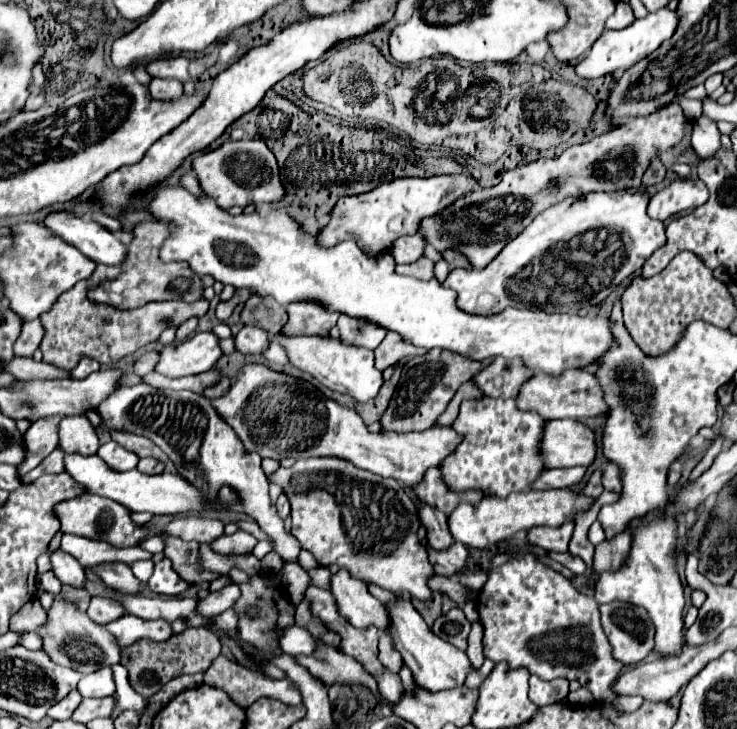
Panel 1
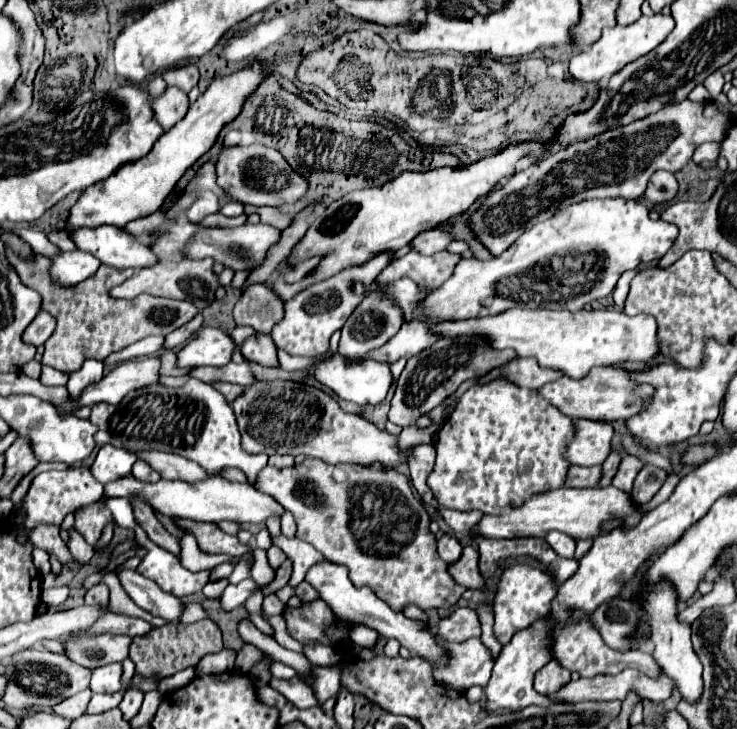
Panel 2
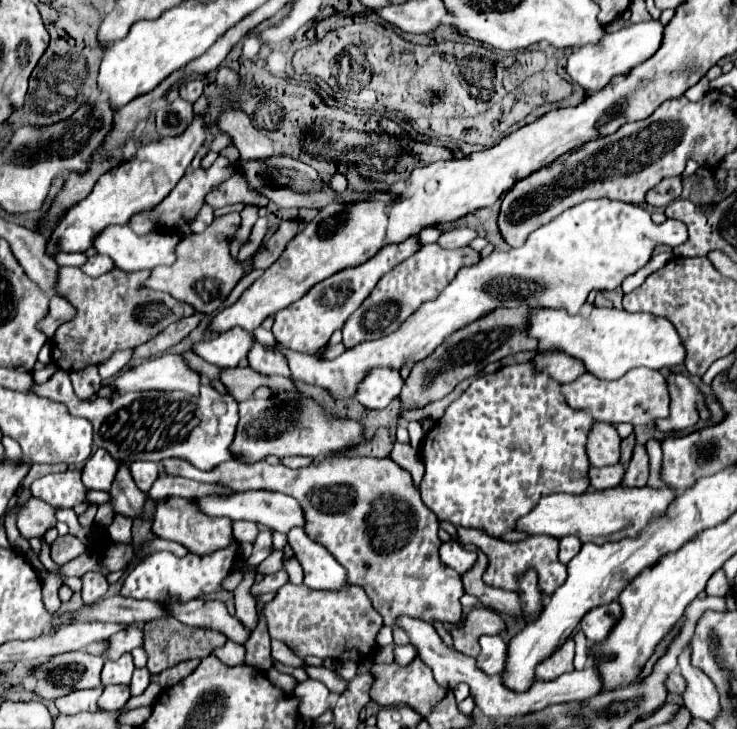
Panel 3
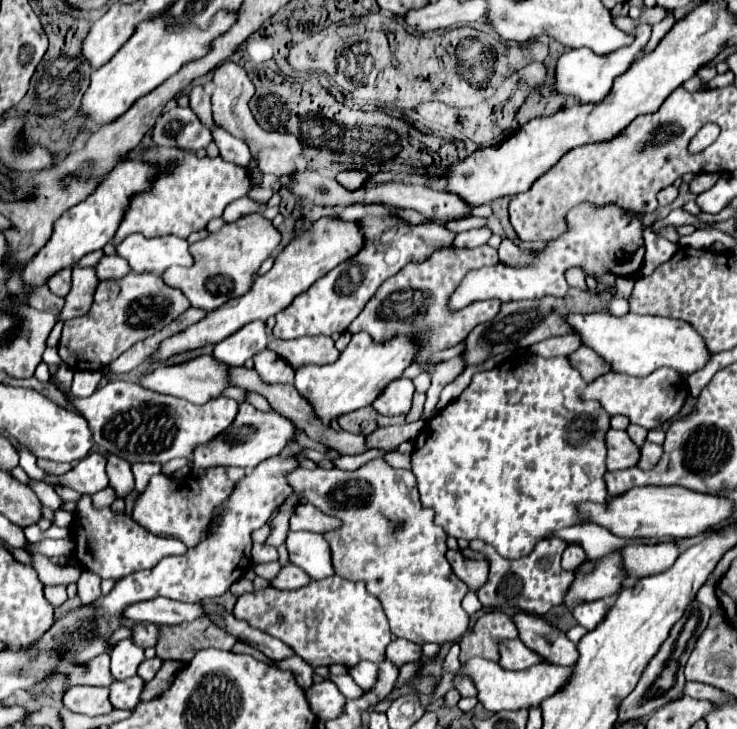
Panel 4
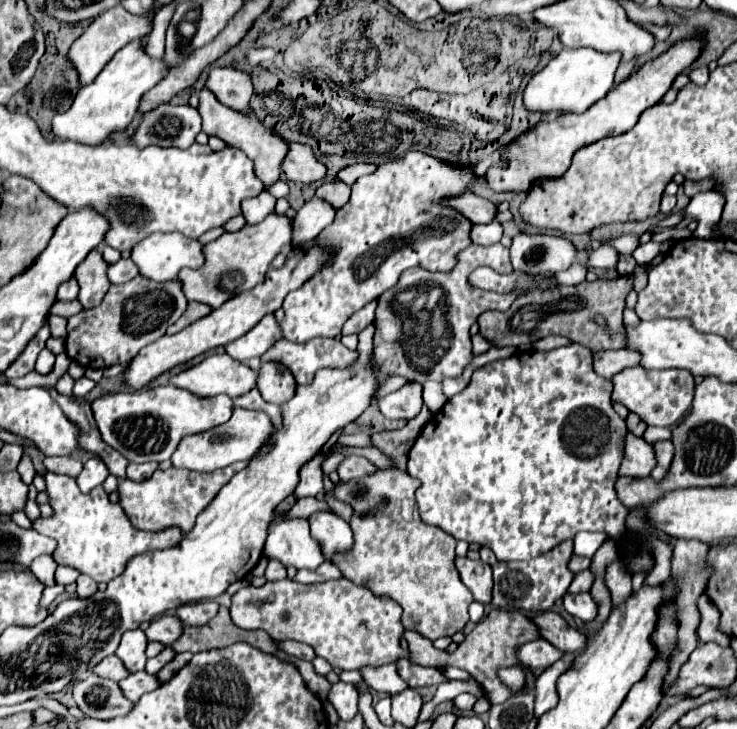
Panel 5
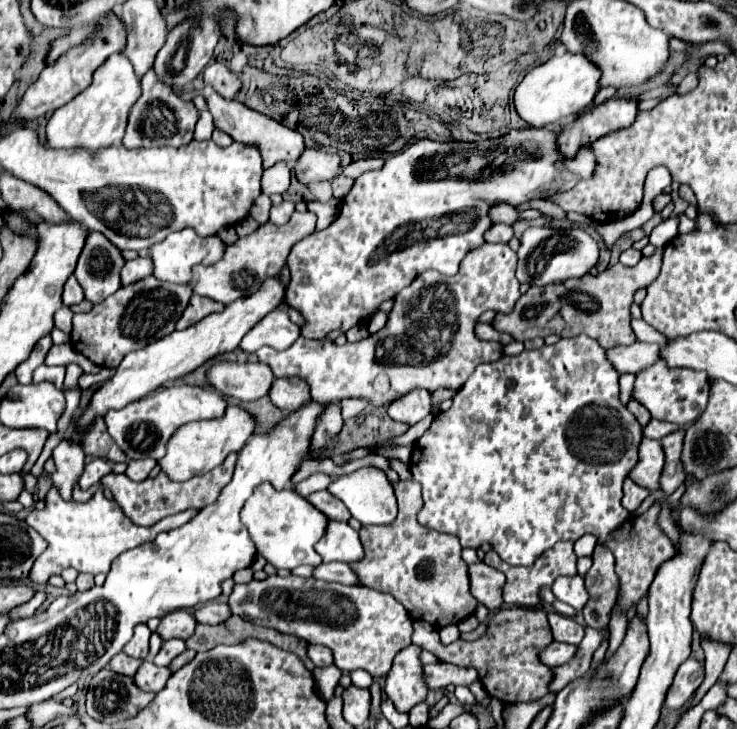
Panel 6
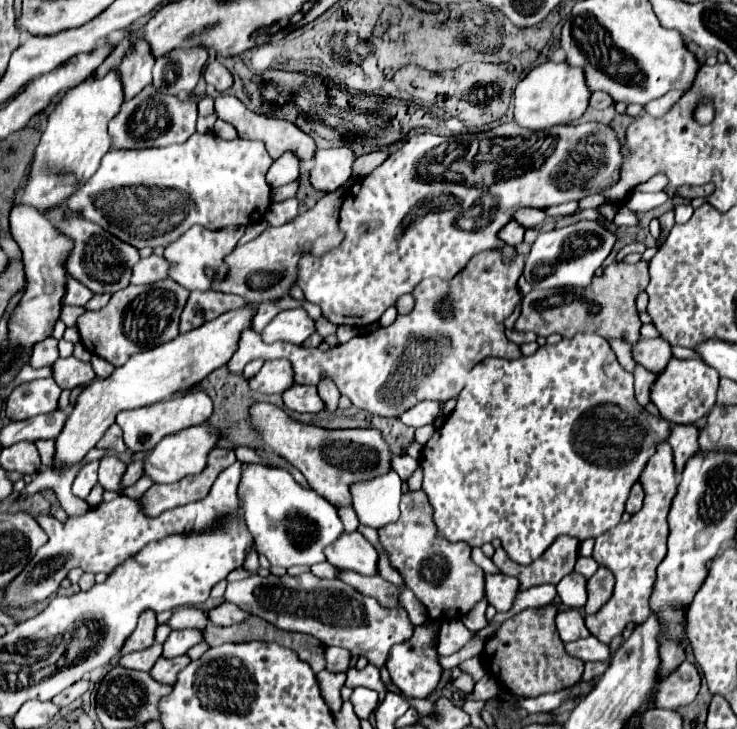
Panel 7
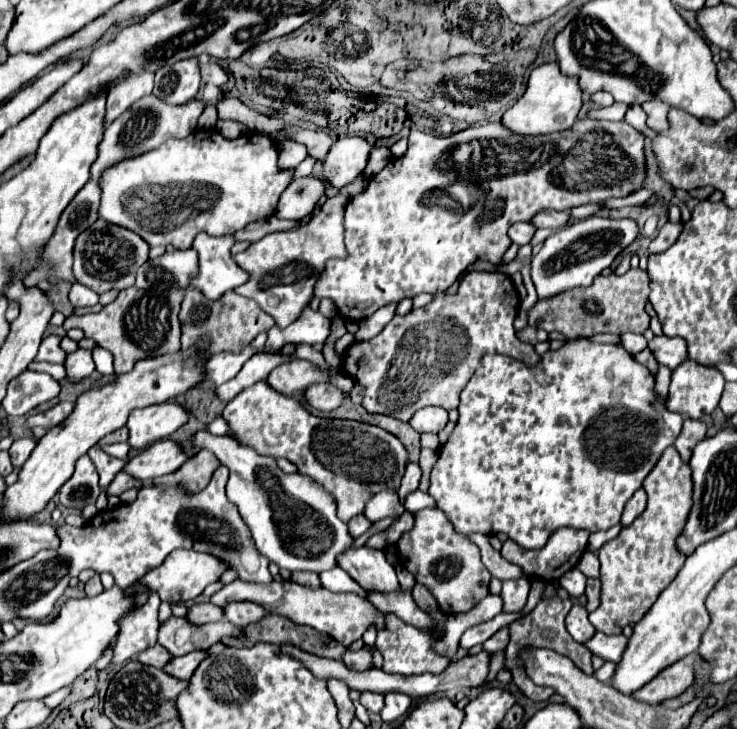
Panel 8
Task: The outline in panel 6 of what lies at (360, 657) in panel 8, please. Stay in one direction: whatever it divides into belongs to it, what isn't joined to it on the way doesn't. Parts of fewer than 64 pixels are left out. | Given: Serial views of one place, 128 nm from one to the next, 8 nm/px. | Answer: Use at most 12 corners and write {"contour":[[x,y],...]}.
{"contour":[[308,644],[308,658],[314,666],[332,664],[328,648]]}

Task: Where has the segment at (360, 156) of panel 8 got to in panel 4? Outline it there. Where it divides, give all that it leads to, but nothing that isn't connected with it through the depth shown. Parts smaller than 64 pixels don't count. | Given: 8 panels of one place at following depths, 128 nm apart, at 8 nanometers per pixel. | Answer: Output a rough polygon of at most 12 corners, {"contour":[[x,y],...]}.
{"contour":[[214,70],[214,122],[244,140],[262,174],[296,170],[296,136],[254,120],[246,70]]}

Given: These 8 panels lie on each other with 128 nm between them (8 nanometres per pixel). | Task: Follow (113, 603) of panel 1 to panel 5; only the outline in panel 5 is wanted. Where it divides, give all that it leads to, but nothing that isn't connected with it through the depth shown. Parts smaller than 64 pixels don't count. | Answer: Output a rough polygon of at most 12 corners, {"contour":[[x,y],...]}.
{"contour":[[78,576],[78,596],[90,598],[98,584],[90,576]]}

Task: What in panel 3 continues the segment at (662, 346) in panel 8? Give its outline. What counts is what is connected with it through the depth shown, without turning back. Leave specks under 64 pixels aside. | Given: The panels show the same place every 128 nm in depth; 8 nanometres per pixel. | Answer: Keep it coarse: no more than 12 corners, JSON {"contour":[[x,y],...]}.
{"contour":[[536,354],[532,366],[558,384],[584,374],[576,360],[560,354]]}

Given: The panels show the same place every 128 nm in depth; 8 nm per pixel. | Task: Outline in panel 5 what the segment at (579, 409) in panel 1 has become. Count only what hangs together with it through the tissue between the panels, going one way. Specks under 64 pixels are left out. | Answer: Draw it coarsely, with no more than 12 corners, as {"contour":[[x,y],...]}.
{"contour":[[624,368],[612,402],[648,426],[678,424],[696,386],[690,372]]}

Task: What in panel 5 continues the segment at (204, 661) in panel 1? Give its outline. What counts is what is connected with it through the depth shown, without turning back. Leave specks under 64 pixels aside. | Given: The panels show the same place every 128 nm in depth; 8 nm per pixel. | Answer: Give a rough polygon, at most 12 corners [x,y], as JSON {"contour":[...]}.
{"contour":[[228,608],[204,626],[184,626],[174,652],[202,652],[246,642],[274,654],[274,640],[238,628]]}

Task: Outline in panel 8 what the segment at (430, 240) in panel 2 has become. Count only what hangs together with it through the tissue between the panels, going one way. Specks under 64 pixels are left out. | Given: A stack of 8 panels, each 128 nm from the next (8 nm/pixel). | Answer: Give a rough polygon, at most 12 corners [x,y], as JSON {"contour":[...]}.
{"contour":[[516,222],[508,236],[514,244],[528,244],[536,228],[530,222]]}

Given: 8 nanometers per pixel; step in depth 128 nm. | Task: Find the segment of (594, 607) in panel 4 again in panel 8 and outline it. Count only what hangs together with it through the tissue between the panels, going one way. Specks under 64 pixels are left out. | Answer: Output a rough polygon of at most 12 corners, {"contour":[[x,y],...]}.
{"contour":[[572,568],[558,580],[570,594],[580,598],[586,588],[586,576]]}

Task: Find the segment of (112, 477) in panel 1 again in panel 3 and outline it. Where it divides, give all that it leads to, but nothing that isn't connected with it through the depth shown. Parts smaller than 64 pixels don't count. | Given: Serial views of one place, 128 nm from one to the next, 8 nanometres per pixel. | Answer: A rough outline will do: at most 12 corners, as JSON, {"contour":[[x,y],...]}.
{"contour":[[268,490],[208,494],[192,500],[210,518],[250,520],[273,533],[304,526],[296,500]]}

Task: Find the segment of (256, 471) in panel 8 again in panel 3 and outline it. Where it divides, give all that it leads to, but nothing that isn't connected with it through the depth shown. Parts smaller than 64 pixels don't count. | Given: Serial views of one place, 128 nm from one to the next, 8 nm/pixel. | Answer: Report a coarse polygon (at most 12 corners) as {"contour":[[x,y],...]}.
{"contour":[[302,528],[288,534],[304,584],[312,590],[346,586],[344,568]]}

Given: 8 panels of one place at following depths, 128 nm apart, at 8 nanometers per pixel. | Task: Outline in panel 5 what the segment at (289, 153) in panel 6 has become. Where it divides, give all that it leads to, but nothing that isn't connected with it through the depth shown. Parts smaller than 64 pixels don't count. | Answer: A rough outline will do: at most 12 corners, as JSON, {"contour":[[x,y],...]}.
{"contour":[[200,92],[208,136],[240,148],[268,190],[280,176],[286,144],[256,116]]}

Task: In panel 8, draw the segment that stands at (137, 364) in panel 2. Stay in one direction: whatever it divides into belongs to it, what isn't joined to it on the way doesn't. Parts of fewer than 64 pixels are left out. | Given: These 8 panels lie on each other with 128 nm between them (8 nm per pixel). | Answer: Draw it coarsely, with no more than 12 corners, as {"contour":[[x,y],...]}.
{"contour":[[306,360],[278,364],[268,386],[286,396],[304,392],[328,376]]}

